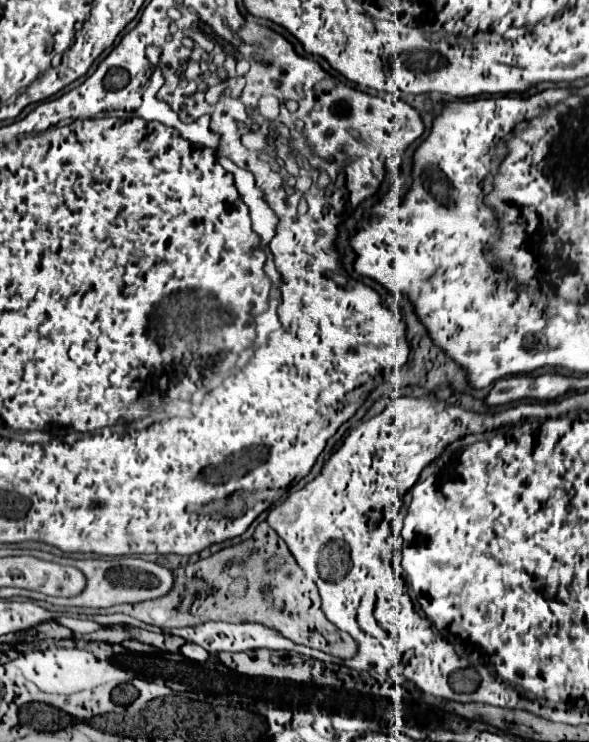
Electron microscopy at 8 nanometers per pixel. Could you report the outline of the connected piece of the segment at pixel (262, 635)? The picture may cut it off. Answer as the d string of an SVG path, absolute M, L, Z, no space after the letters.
M205 622L199 626L187 626L187 628L171 628L169 634L183 636L187 642L195 642L203 646L209 654L217 652L245 652L255 648L269 648L269 650L295 650L301 652L301 646L289 642L281 634L275 634L275 630L259 624L227 624L227 622Z

